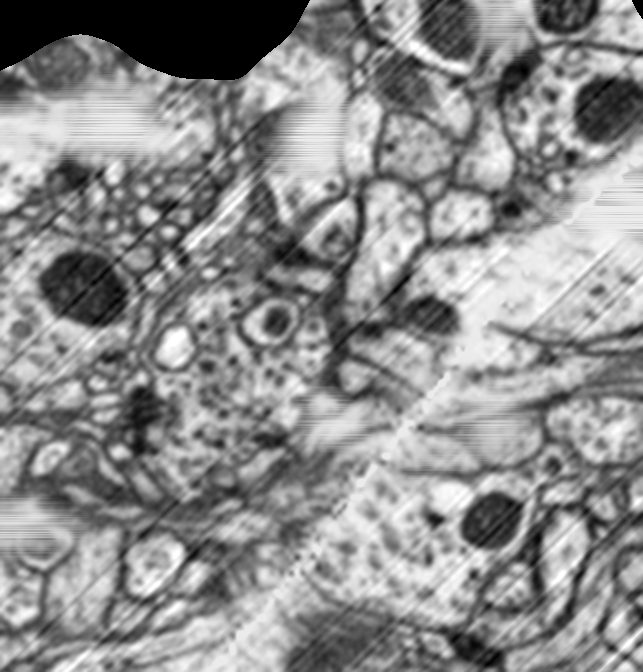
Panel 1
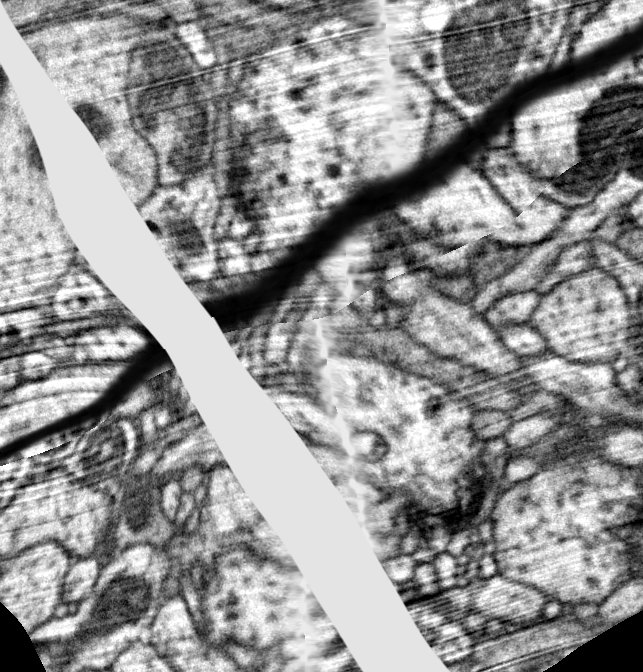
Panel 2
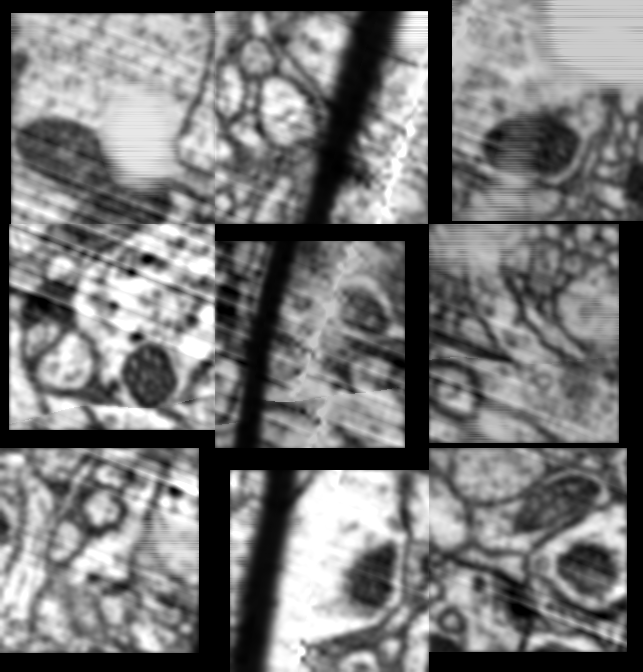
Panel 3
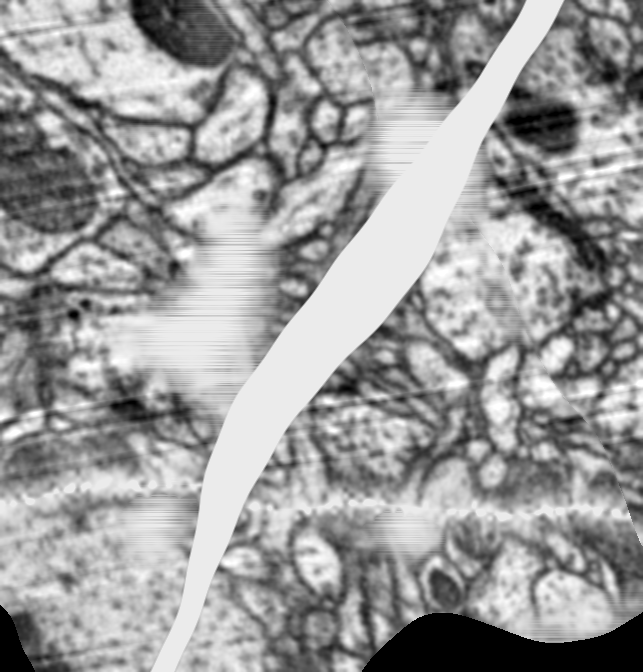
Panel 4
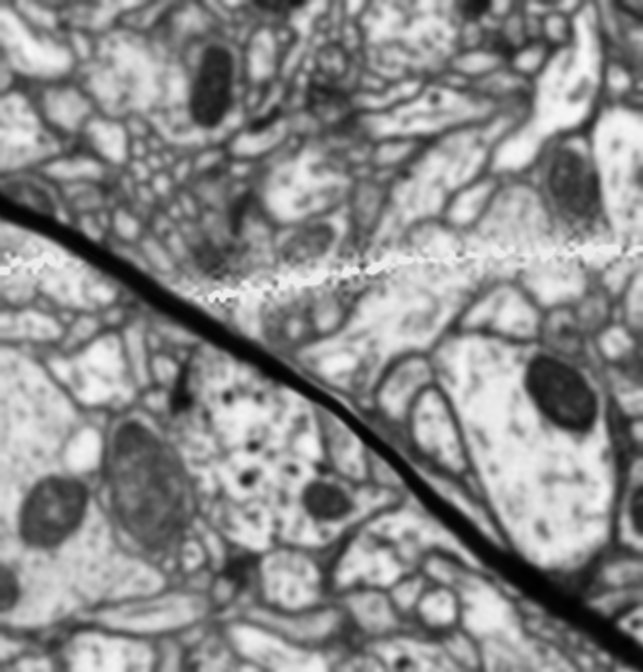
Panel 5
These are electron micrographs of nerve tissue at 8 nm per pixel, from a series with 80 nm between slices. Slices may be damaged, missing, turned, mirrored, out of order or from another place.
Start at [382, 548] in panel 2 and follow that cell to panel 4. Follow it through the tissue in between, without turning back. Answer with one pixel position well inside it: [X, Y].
[592, 350]

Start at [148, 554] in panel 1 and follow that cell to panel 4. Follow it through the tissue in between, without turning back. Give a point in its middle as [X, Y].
[321, 563]

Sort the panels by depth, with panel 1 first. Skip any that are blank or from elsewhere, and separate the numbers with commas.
1, 3, 5, 2, 4

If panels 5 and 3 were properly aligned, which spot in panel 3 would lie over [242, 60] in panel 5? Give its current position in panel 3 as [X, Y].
[564, 172]

